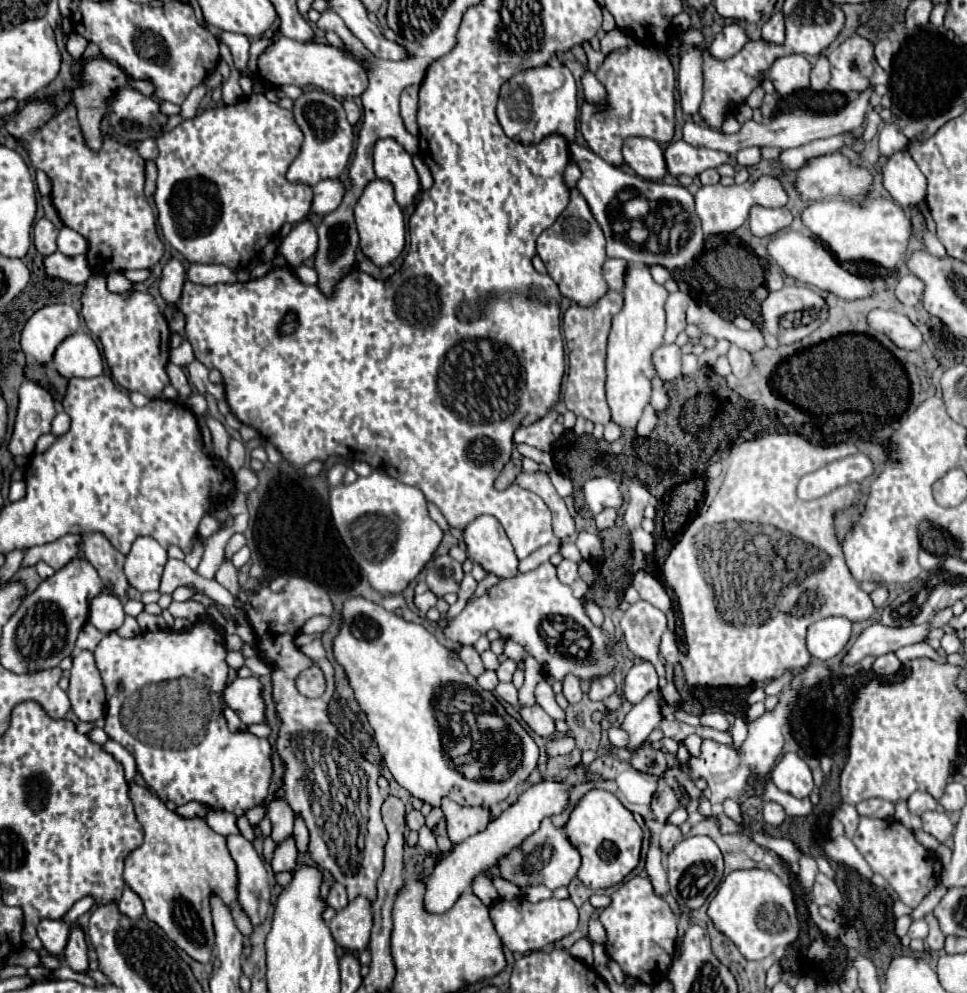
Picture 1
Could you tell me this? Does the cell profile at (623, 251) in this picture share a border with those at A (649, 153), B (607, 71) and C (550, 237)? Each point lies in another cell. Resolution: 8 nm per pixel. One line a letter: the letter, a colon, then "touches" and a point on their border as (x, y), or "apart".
A: touches (641, 176)
B: touches (601, 157)
C: touches (594, 219)

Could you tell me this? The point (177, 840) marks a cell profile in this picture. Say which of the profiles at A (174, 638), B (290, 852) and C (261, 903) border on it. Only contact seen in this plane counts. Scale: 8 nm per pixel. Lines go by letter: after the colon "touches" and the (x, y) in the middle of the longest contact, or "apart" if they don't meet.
A: touches (156, 794)
B: apart
C: touches (235, 867)

